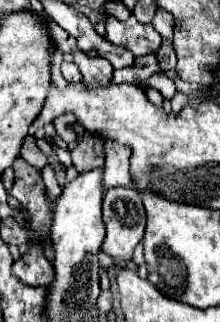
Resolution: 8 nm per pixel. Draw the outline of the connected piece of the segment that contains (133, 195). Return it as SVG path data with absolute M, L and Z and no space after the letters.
M114 187L104 193L102 203L106 239L102 251L112 259L130 261L134 247L144 237L146 213L140 193L132 187Z

